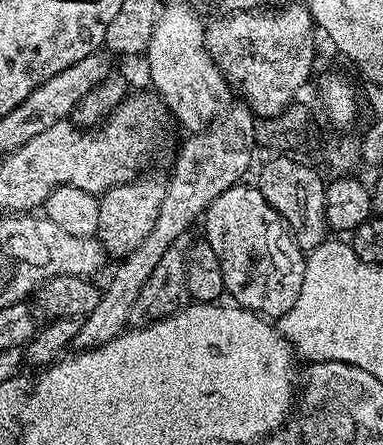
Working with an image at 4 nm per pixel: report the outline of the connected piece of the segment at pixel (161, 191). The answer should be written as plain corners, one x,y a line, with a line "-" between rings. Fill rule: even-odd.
138,176
131,182
124,182
106,190
99,198
99,228
95,235
106,255
110,259
125,258
144,238
151,233
155,220
159,217
159,204
163,204
165,195
165,182
157,178

